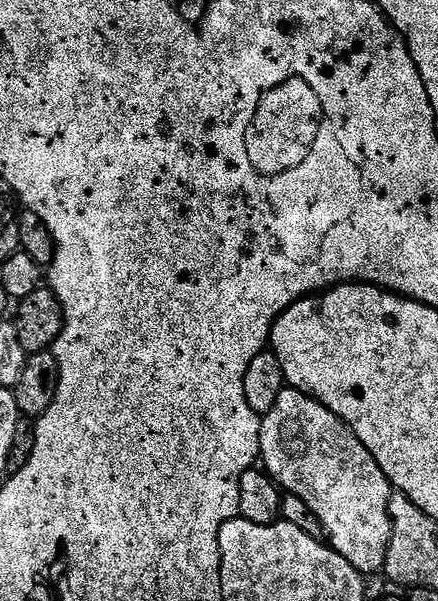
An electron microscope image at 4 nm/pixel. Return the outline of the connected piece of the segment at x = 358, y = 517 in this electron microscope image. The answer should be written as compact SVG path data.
M284 386L281 397L277 397L277 405L273 405L273 409L262 416L259 453L267 474L286 494L301 497L301 501L305 501L305 505L309 505L311 512L319 518L329 546L341 553L341 557L345 557L345 561L349 561L349 565L353 565L360 575L378 576L385 565L391 540L389 501L393 488L381 465L377 465L373 453L361 445L357 433L353 433L353 429L349 429L349 425L341 421L337 413L325 409L325 405L321 405L313 396Z

